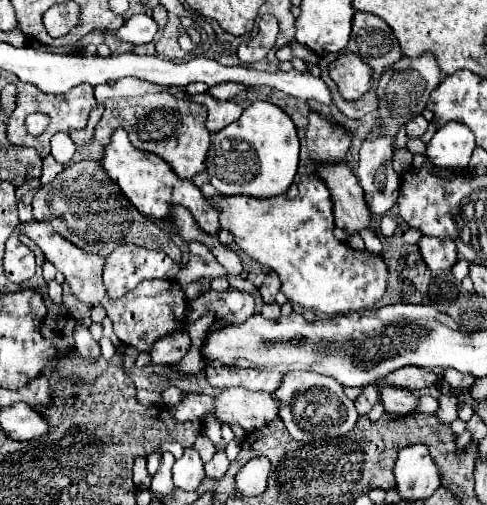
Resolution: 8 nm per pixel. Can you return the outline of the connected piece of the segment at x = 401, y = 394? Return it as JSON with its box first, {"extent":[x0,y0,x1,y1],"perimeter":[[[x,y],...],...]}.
{"extent":[377,386,417,414],"perimeter":[[[377,386],[381,404],[385,406],[385,412],[391,414],[411,414],[417,406],[417,398],[411,390],[399,390],[399,386]]]}

